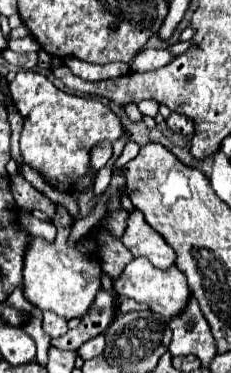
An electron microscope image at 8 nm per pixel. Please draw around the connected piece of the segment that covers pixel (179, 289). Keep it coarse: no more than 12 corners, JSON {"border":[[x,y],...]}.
{"border":[[133,258],[113,282],[167,322],[187,308],[187,278]]}

